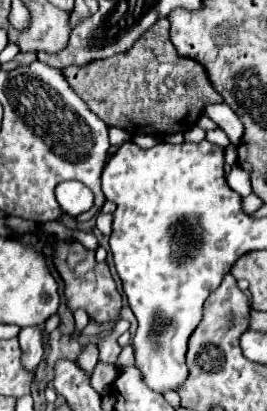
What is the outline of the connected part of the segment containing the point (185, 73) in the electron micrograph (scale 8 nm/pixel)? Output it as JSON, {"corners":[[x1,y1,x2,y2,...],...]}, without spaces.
{"corners":[[160,18,134,42,130,50,62,70,70,88,108,126,118,126,130,136,166,136,192,128,206,104,222,102,204,68,190,58,178,56,176,48,170,44,168,26,168,20]]}

